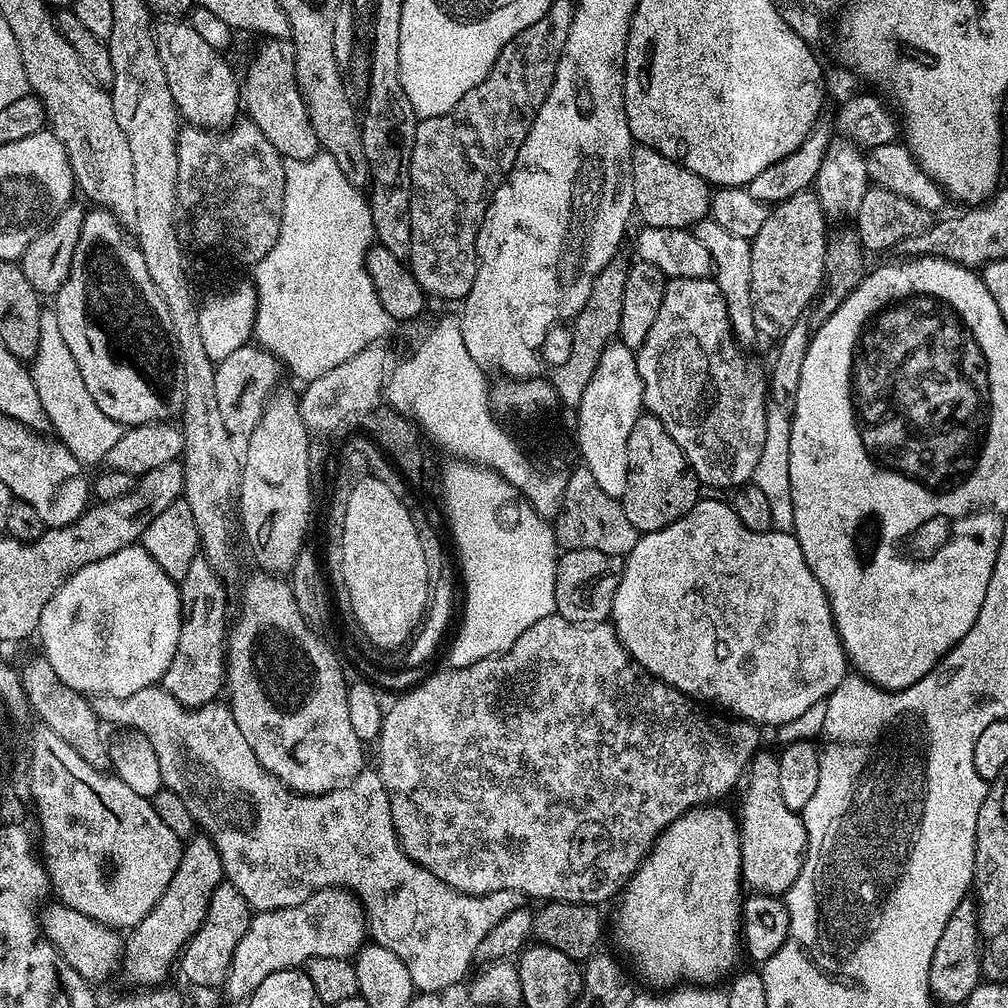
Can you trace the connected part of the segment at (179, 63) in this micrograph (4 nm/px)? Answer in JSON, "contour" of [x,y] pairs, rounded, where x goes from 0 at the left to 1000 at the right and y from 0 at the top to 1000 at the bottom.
{"contour":[[[167,18],[154,25],[155,45],[161,58],[161,69],[165,69],[165,81],[175,102],[175,108],[188,124],[203,129],[222,129],[234,122],[240,111],[240,83],[234,80],[234,71],[221,60],[215,49],[209,48],[192,30],[189,23]]]}

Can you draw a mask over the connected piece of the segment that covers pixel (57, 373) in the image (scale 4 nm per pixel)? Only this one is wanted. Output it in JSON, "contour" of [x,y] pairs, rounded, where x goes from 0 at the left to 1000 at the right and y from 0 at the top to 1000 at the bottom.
{"contour":[[[41,309],[38,347],[35,357],[31,358],[30,368],[38,387],[38,395],[42,395],[42,403],[48,412],[49,422],[52,427],[56,427],[55,432],[60,439],[66,442],[69,450],[73,450],[80,461],[99,460],[106,448],[117,438],[121,425],[105,415],[105,411],[97,407],[97,399],[89,395],[89,387],[85,387],[85,379],[81,379],[81,371],[73,359],[73,351],[69,351],[69,343],[65,343],[62,336],[62,327],[58,327],[55,309]]]}

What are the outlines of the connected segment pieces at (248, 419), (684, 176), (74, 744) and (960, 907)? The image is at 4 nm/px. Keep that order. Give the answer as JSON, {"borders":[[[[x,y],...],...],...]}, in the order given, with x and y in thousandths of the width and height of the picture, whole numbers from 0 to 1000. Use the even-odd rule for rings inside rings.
{"borders":[[[[247,339],[232,351],[224,351],[214,361],[212,371],[212,392],[216,394],[216,407],[220,411],[220,420],[232,435],[244,435],[256,423],[262,410],[262,404],[275,388],[274,380],[278,377],[279,358],[265,345]]],[[[631,143],[627,149],[627,201],[632,215],[639,217],[644,226],[686,227],[693,218],[699,217],[704,210],[704,184],[692,173],[681,169],[673,161],[661,157],[643,143]]],[[[46,653],[40,655],[32,655],[20,668],[20,680],[24,683],[24,691],[28,694],[28,701],[31,705],[41,713],[39,714],[43,721],[54,724],[54,728],[58,728],[58,732],[62,732],[62,736],[65,736],[86,757],[98,766],[106,767],[109,762],[107,752],[107,734],[105,730],[99,727],[101,723],[101,715],[99,709],[91,703],[91,694],[84,688],[74,687],[69,681],[65,681],[65,677],[62,677],[62,673],[58,673],[58,669],[54,669],[54,661],[50,661],[50,657]]],[[[957,891],[948,896],[946,907],[942,907],[938,915],[938,923],[935,923],[935,931],[931,931],[931,938],[927,938],[927,946],[923,952],[921,982],[934,997],[955,997],[956,993],[962,990],[965,982],[974,975],[973,943],[970,897],[967,892]]]]}

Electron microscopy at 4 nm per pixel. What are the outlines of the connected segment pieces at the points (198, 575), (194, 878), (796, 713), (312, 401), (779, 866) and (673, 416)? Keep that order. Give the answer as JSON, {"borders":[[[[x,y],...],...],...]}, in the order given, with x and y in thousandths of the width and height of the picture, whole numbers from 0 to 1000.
{"borders":[[[[196,554],[188,562],[188,565],[186,567],[186,569],[183,570],[181,576],[182,594],[184,596],[190,595],[190,600],[188,600],[188,603],[186,600],[185,610],[182,612],[179,621],[178,639],[175,642],[175,648],[173,649],[173,653],[169,657],[169,661],[163,667],[161,682],[163,682],[163,684],[167,686],[170,690],[172,690],[173,692],[177,692],[177,696],[181,696],[184,702],[198,702],[202,698],[209,698],[215,693],[215,691],[217,691],[214,689],[216,689],[217,687],[219,689],[219,688],[221,688],[224,683],[224,640],[226,638],[226,632],[228,630],[228,611],[226,615],[226,587],[224,584],[222,584],[222,579],[220,576],[218,576],[218,571],[219,568],[216,566],[213,561],[207,559],[205,555]]],[[[195,826],[182,838],[180,853],[173,869],[165,879],[161,891],[137,915],[134,921],[126,926],[122,934],[121,967],[131,976],[159,978],[164,975],[167,963],[179,951],[179,945],[187,937],[188,931],[200,919],[206,906],[208,893],[217,877],[223,876],[224,870],[220,851],[214,837],[203,826]]],[[[695,495],[686,506],[679,511],[676,516],[669,517],[665,522],[661,522],[652,528],[641,528],[636,531],[635,536],[629,542],[629,546],[619,556],[619,568],[613,577],[613,585],[609,589],[609,597],[607,598],[607,609],[605,612],[606,618],[611,624],[611,632],[615,634],[619,644],[623,646],[624,651],[639,664],[645,671],[650,671],[657,678],[671,683],[674,687],[687,688],[690,679],[702,690],[707,690],[716,701],[722,706],[727,706],[730,710],[735,710],[738,714],[743,714],[746,718],[782,718],[785,714],[790,714],[793,710],[798,710],[810,697],[820,695],[821,689],[834,679],[839,670],[839,652],[837,649],[837,639],[833,635],[833,631],[829,628],[829,619],[825,615],[825,602],[821,600],[821,590],[817,588],[817,583],[812,577],[812,573],[808,573],[808,569],[804,565],[804,562],[800,558],[800,554],[796,550],[796,542],[791,538],[789,531],[786,528],[749,528],[748,526],[740,526],[740,522],[736,522],[736,518],[732,514],[732,510],[726,505],[725,499],[714,496],[698,496]]],[[[377,341],[365,342],[301,384],[303,387],[296,396],[300,417],[307,428],[329,429],[347,415],[352,416],[378,400],[385,371],[385,353],[379,344]]],[[[768,745],[753,746],[744,755],[744,765],[740,770],[742,783],[738,786],[738,811],[733,811],[734,819],[734,850],[736,851],[736,873],[739,878],[746,880],[745,884],[751,889],[777,890],[788,879],[792,867],[798,858],[798,849],[802,845],[802,824],[794,806],[789,806],[780,800],[776,792],[775,781],[772,780],[772,762],[774,751]]],[[[664,277],[659,287],[657,308],[645,325],[641,339],[631,349],[633,371],[639,384],[639,405],[661,423],[695,481],[729,486],[745,477],[748,462],[760,442],[760,421],[764,392],[761,376],[753,377],[726,332],[722,304],[709,277]]]]}

